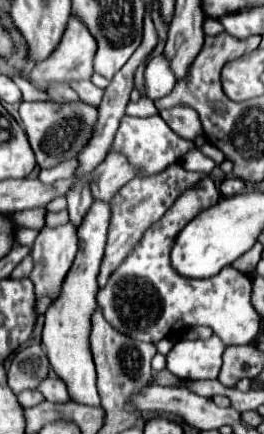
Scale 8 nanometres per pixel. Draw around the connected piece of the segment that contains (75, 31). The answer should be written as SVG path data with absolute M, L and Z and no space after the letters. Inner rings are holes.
M70 19L66 27L66 35L58 45L58 51L46 59L46 63L38 63L32 67L30 81L38 91L46 91L52 81L60 81L70 85L72 81L90 81L94 75L92 59L96 53L94 37L78 23L78 19Z

